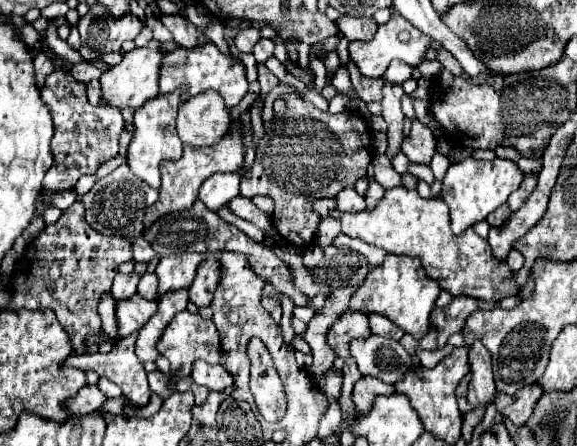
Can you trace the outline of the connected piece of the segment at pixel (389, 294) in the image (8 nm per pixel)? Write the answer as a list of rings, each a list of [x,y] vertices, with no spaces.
[[[387,254],[383,264],[375,266],[369,272],[369,278],[365,278],[361,288],[357,288],[357,292],[351,296],[349,308],[383,314],[407,334],[413,334],[417,340],[421,340],[429,330],[429,314],[435,308],[439,292],[441,288],[437,282],[433,282],[429,276],[425,276],[425,270],[421,270],[419,258]]]

